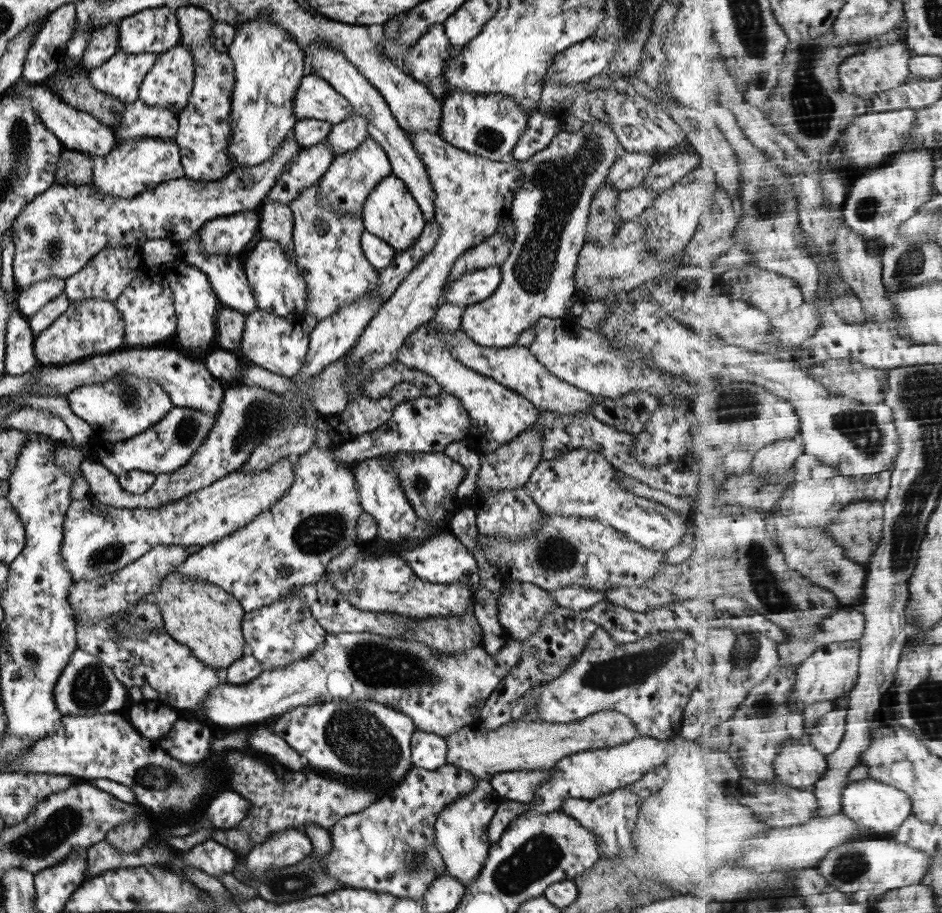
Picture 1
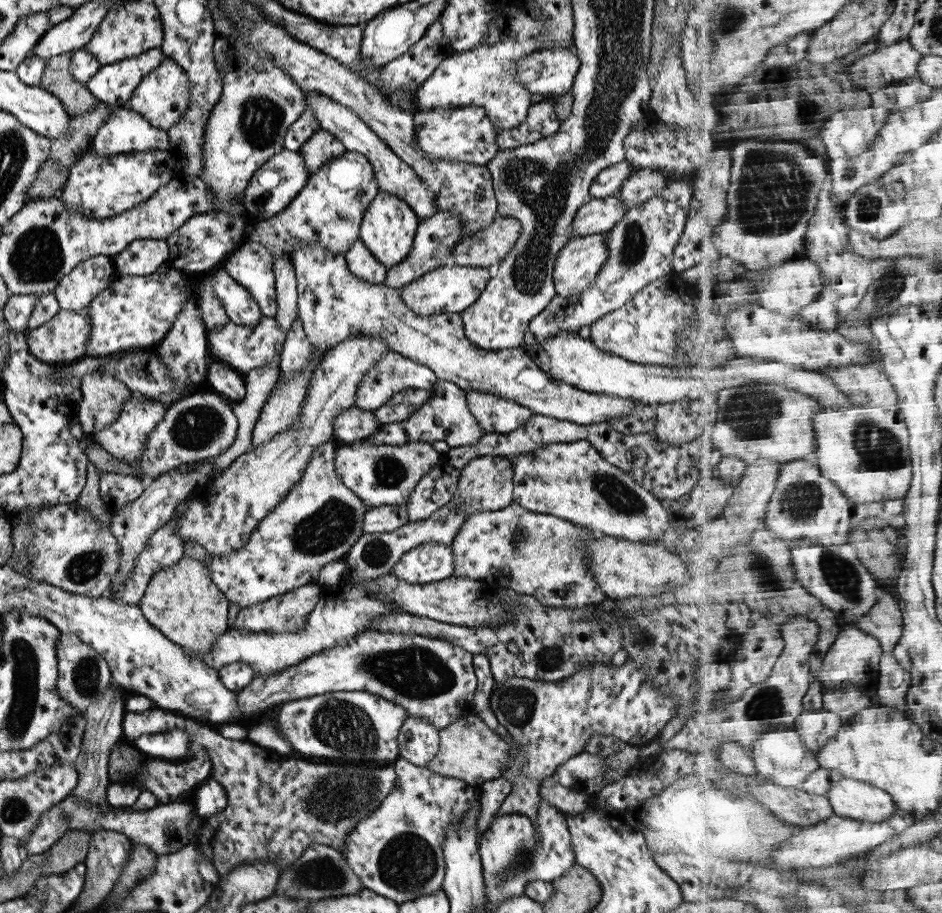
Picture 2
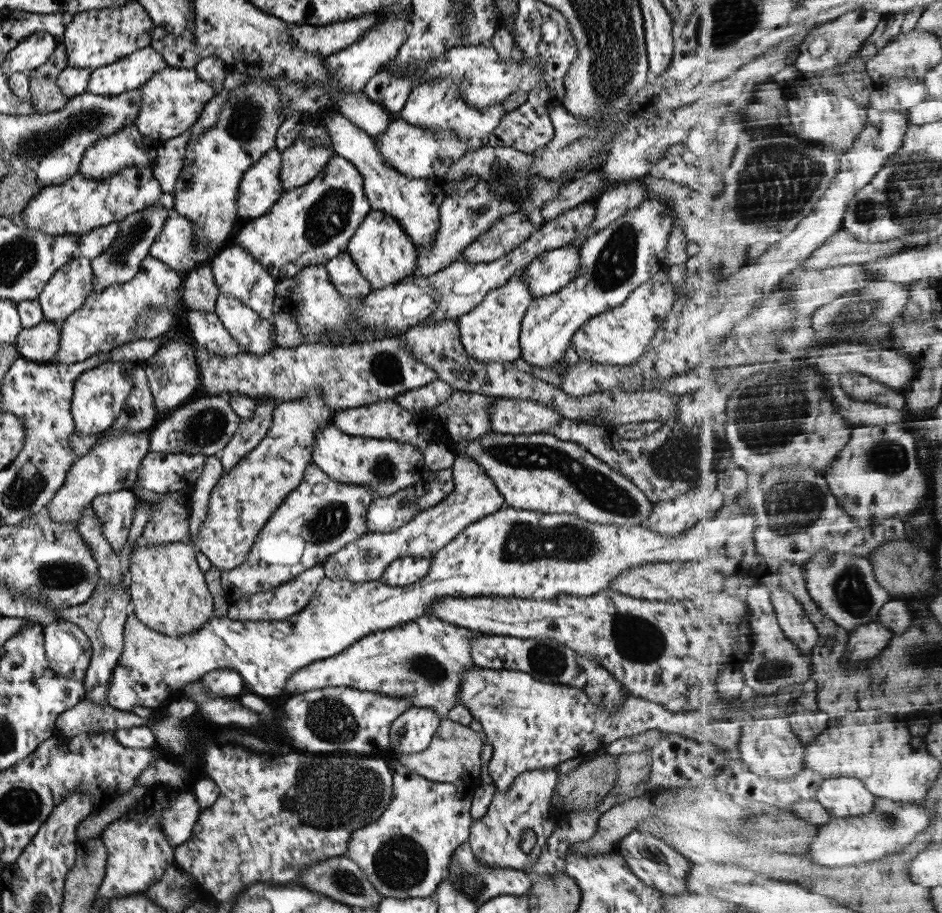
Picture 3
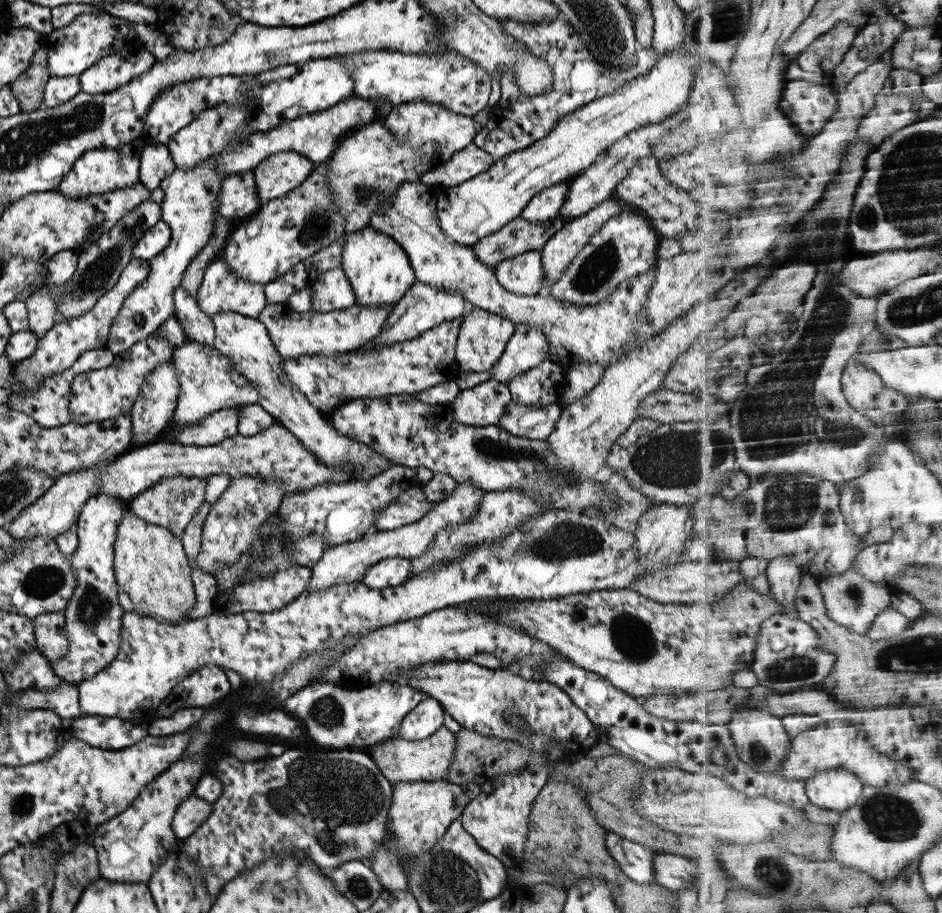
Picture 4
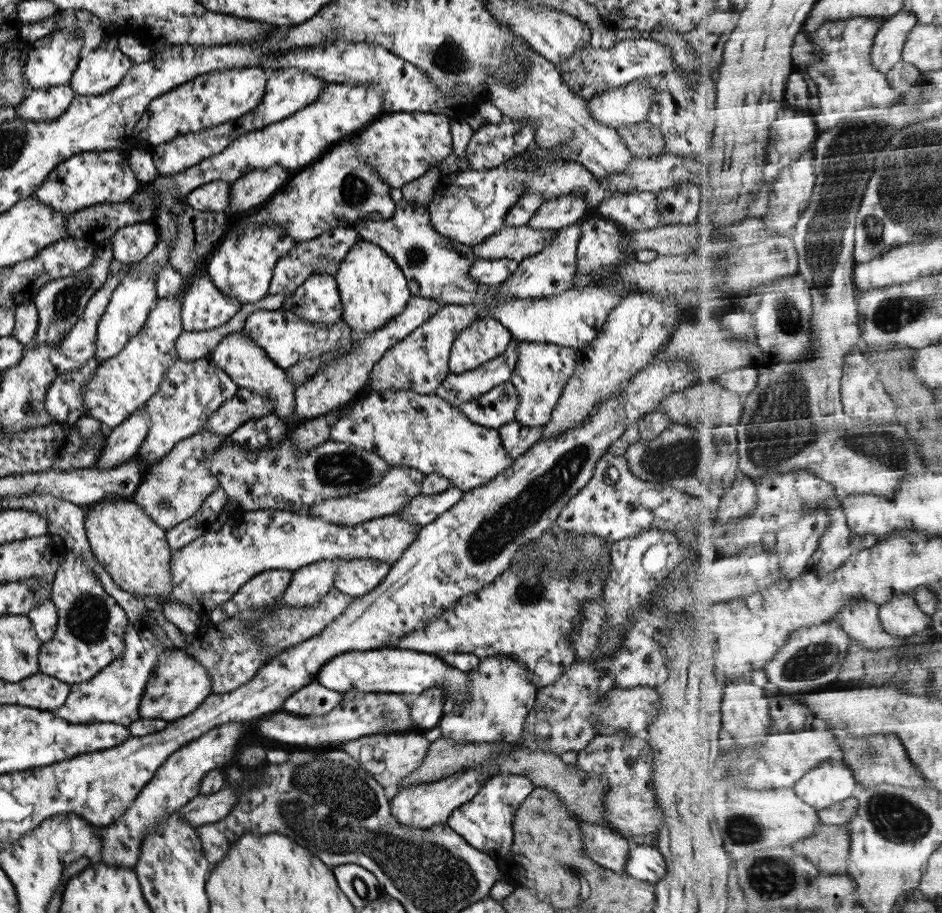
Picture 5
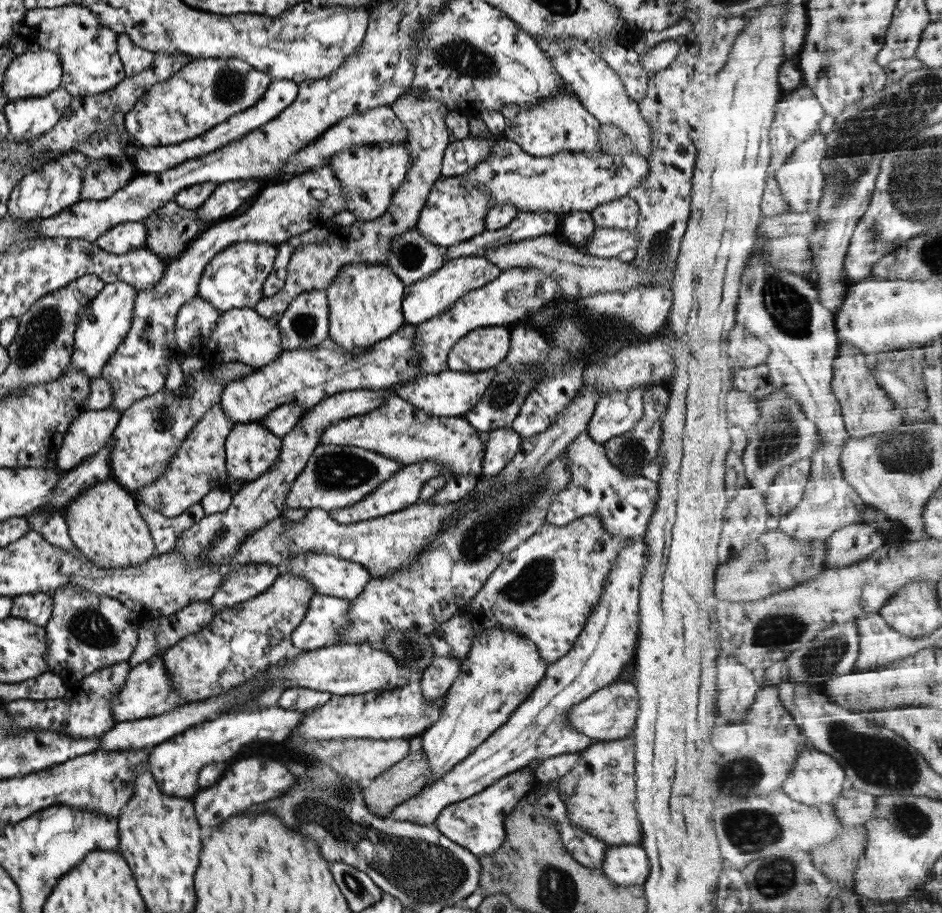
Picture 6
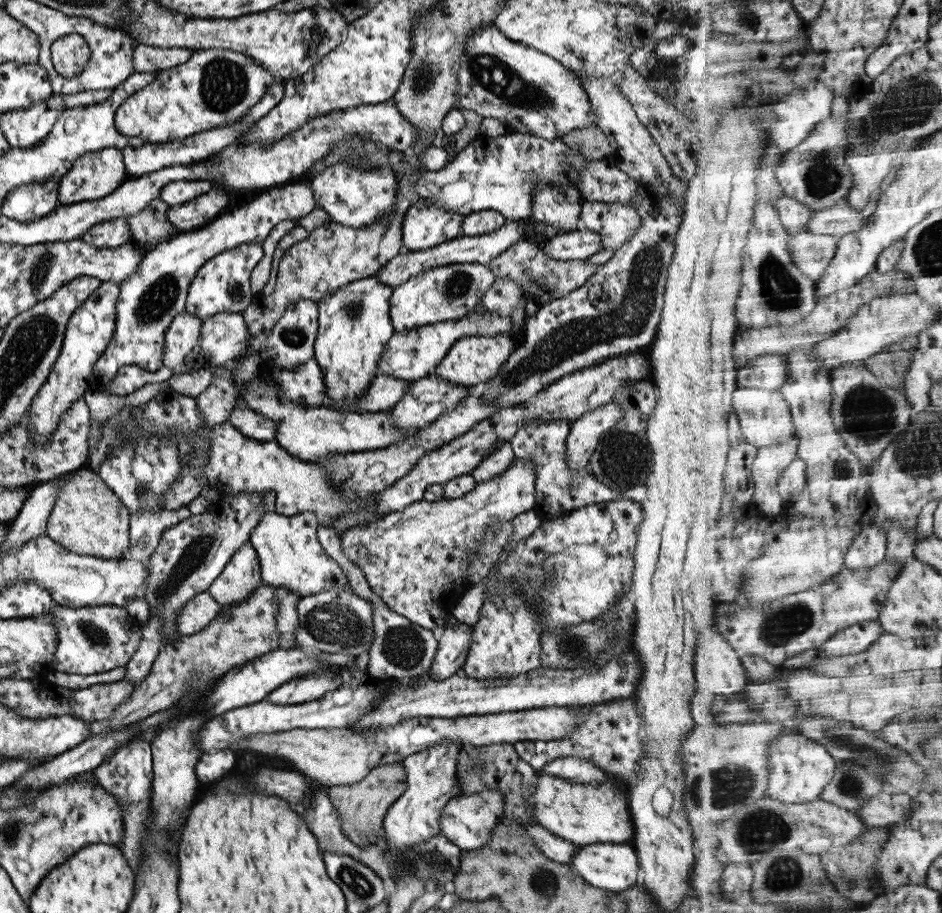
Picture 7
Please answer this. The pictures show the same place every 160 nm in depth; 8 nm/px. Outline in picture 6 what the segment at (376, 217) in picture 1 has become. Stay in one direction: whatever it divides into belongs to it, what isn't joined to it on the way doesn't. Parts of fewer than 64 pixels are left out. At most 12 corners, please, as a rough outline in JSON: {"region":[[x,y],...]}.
{"region":[[345,264],[324,290],[327,338],[351,355],[404,325],[386,264]]}

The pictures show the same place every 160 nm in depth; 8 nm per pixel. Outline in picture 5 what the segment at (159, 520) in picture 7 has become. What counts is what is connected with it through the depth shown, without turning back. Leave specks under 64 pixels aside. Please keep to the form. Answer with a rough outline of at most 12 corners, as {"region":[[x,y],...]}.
{"region":[[217,489],[187,520],[164,529],[170,549],[189,544],[211,530],[229,499]]}

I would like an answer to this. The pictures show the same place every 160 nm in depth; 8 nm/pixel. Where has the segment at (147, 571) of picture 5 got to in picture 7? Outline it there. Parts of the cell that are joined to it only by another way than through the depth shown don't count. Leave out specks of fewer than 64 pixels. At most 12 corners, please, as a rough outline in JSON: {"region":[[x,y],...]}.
{"region":[[86,467],[57,477],[44,534],[65,550],[121,559],[125,505]]}

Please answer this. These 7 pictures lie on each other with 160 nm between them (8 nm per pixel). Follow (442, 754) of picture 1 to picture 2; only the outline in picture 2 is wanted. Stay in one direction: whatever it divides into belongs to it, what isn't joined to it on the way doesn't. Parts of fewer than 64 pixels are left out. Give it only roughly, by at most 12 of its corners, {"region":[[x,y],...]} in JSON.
{"region":[[405,717],[398,756],[425,767],[437,752],[438,728]]}

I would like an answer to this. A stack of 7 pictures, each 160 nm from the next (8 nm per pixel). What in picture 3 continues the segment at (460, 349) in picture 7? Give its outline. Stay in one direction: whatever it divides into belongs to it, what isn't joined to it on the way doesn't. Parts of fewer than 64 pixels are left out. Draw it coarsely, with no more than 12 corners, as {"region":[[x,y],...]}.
{"region":[[520,278],[485,293],[456,318],[479,363],[519,358],[519,331],[535,296]]}

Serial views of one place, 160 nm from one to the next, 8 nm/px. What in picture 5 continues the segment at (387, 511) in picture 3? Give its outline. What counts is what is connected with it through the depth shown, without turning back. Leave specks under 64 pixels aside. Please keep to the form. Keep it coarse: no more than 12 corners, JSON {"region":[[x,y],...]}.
{"region":[[452,485],[420,493],[395,515],[422,527],[451,509],[462,494]]}

